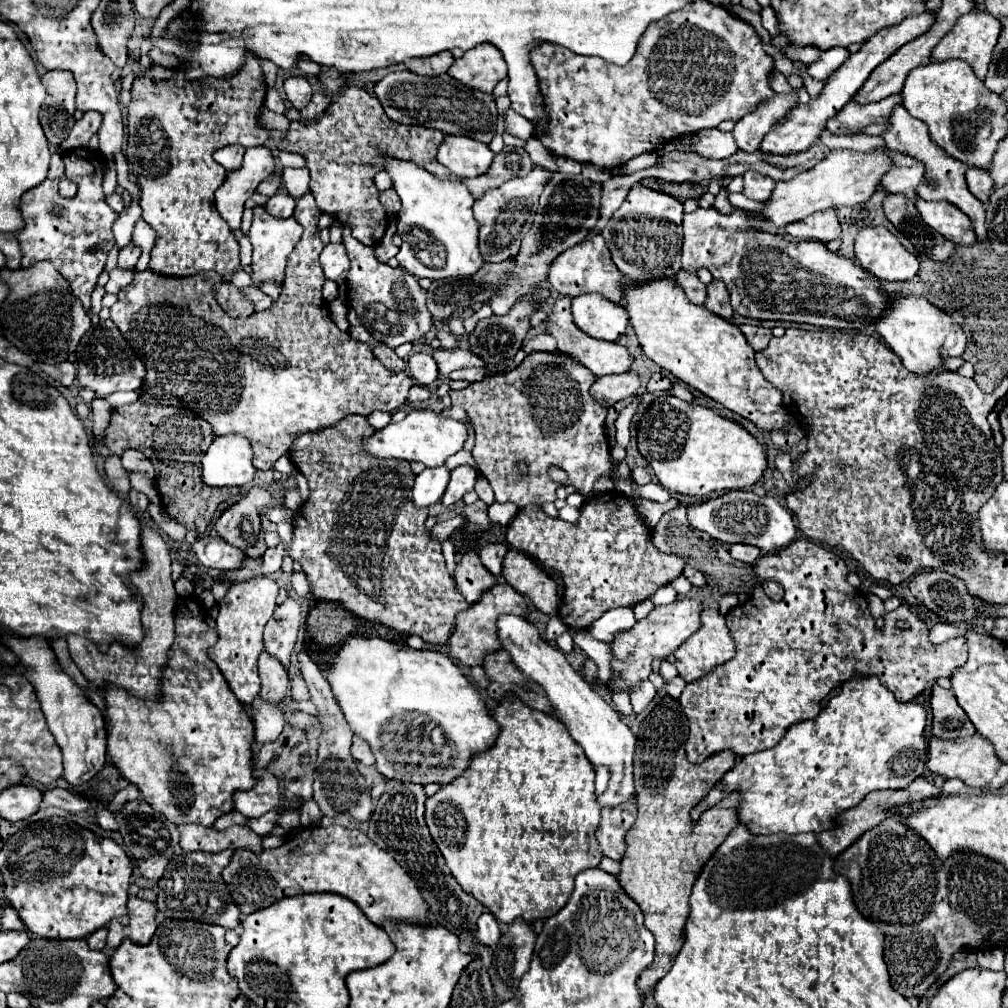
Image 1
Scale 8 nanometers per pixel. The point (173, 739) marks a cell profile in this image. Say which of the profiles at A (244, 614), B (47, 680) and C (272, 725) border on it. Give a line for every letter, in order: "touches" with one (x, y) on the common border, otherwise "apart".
A: touches (222, 673)
B: touches (107, 739)
C: touches (253, 723)

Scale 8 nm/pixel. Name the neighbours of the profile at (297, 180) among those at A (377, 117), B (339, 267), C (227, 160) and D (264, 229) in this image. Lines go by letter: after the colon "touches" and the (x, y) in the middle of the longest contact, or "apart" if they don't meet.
A: touches (309, 178)
B: apart
C: apart
D: apart

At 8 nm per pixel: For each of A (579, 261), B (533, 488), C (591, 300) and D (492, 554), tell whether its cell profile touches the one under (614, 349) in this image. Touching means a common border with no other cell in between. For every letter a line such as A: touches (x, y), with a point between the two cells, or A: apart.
A: touches (563, 295)
B: touches (583, 365)
C: touches (584, 331)
D: apart

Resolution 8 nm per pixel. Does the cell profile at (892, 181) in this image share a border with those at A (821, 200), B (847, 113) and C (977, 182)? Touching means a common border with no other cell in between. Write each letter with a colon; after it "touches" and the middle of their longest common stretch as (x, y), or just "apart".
A: touches (886, 171)
B: apart
C: apart

